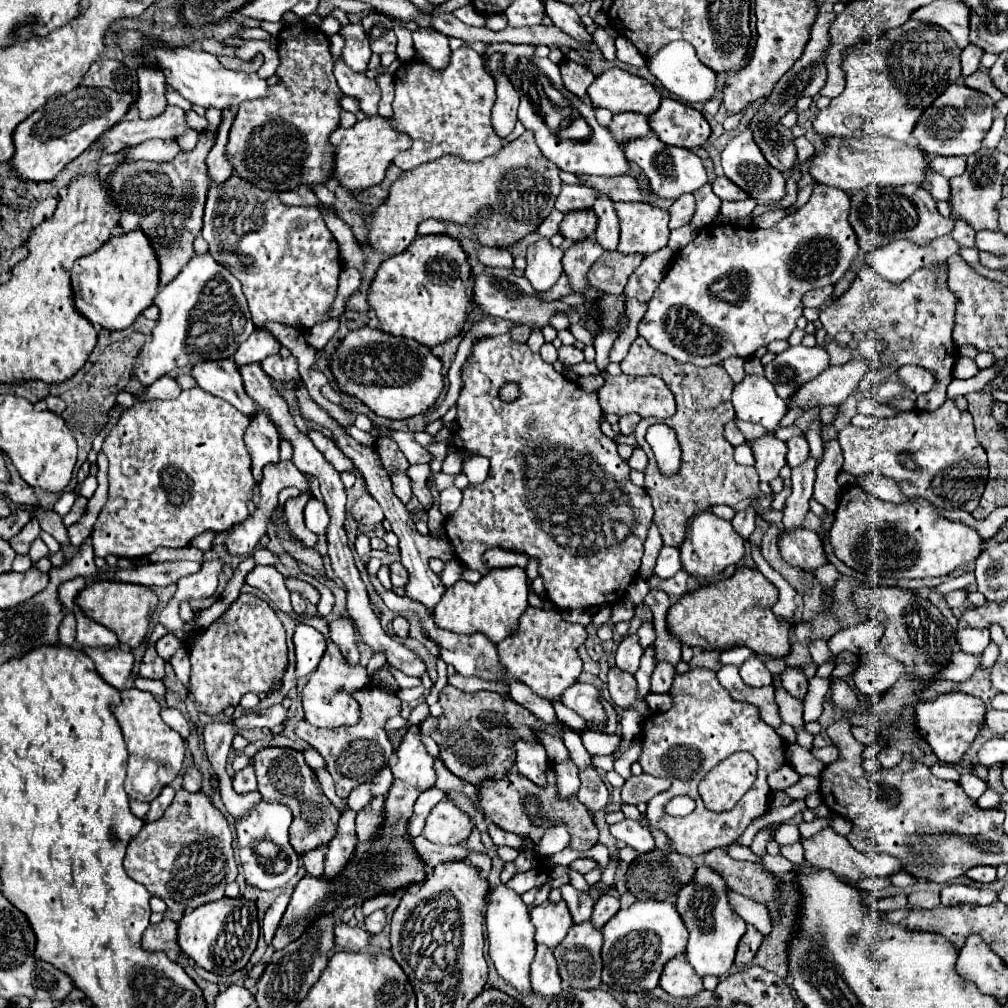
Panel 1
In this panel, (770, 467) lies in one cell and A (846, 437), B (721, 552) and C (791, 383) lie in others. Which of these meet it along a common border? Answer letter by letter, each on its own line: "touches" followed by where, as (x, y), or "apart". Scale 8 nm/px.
A: apart
B: apart
C: apart

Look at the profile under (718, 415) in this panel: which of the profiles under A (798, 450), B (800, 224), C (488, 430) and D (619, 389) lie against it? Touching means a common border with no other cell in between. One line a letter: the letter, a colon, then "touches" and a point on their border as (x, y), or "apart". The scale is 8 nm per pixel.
A: apart
B: touches (673, 357)
C: touches (651, 502)
D: touches (665, 385)

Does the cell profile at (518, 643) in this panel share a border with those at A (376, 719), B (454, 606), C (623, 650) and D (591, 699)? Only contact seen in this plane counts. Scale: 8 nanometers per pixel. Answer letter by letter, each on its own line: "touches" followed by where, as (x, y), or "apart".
A: apart
B: touches (516, 627)
C: apart
D: touches (567, 688)

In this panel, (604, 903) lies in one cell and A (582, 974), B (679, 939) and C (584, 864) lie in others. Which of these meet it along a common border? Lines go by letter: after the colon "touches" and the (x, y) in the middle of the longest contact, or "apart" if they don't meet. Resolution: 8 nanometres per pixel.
A: touches (594, 928)
B: touches (611, 918)
C: apart

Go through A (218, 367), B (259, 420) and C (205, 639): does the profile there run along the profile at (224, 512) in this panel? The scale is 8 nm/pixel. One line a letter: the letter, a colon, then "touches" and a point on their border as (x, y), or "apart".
A: touches (223, 399)
B: touches (248, 452)
C: apart

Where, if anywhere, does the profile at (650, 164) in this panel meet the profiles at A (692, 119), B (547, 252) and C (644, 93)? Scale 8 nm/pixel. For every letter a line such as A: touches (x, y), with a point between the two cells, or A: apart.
A: touches (669, 144)
B: apart
C: apart

